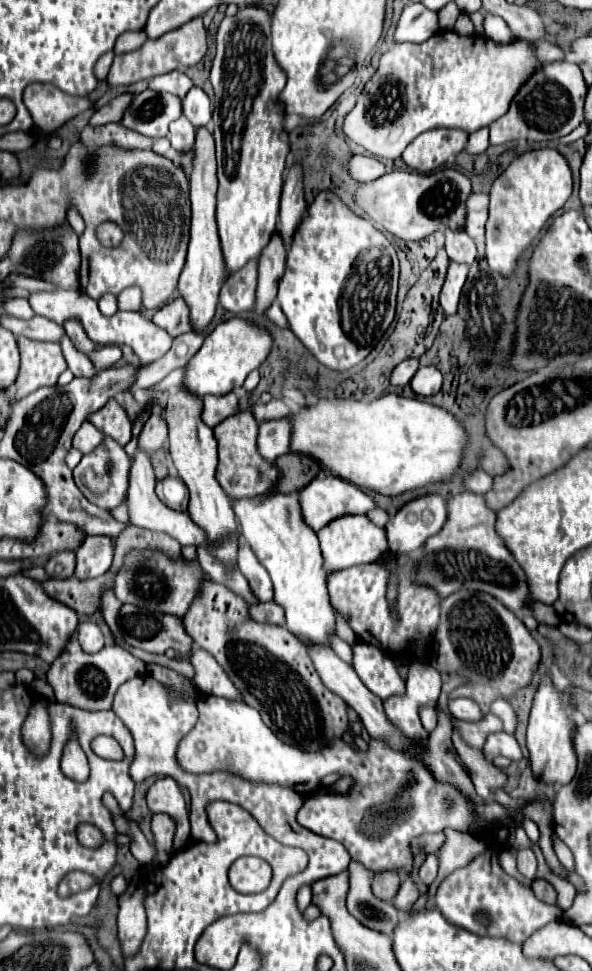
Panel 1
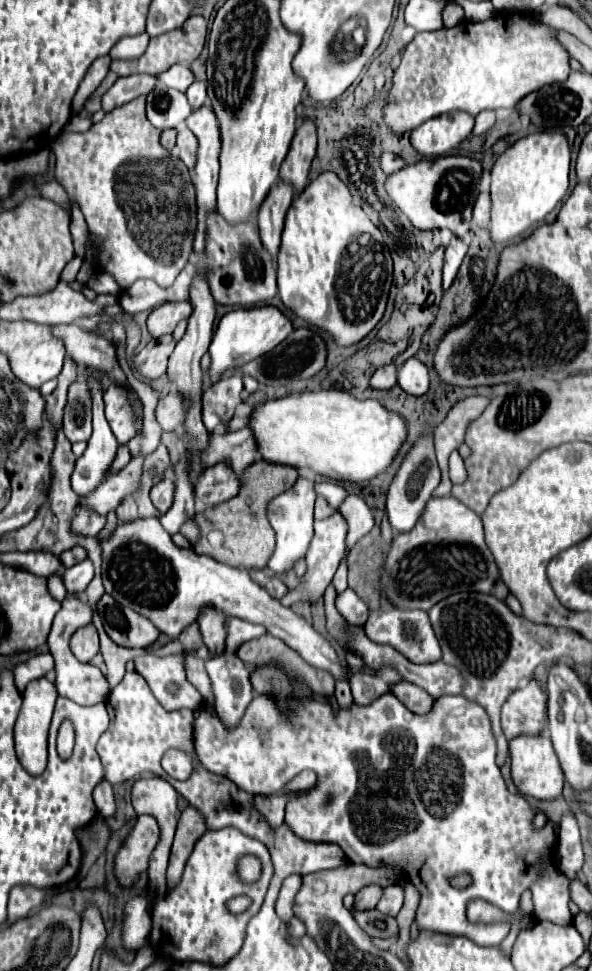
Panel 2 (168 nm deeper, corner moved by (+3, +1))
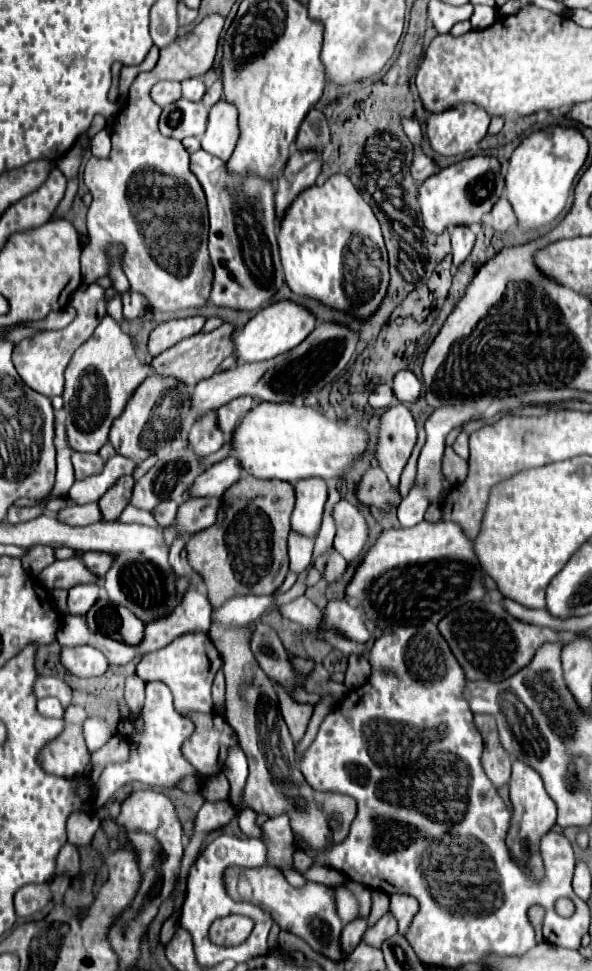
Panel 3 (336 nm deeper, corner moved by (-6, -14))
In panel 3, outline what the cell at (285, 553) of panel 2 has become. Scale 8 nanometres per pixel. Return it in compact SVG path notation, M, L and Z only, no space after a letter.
M318 477L300 479L294 485L294 491L296 491L296 507L292 511L292 529L308 537L314 537L320 527L324 503L328 497L326 481Z

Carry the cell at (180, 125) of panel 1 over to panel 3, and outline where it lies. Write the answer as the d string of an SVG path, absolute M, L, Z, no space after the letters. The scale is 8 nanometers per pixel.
M204 149L192 153L190 157L190 169L200 179L206 199L208 199L209 234L208 251L212 265L214 265L214 285L210 293L210 305L230 307L230 309L242 309L242 311L258 311L272 303L274 293L284 283L282 263L278 255L278 243L276 243L276 209L274 209L274 185L268 179L262 179L258 175L232 175L228 173L228 167L222 159L206 153Z

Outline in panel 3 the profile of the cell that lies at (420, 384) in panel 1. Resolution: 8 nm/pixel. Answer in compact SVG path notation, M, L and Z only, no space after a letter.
M402 369L394 375L392 391L394 391L394 397L402 403L416 403L420 397L420 387L422 387L420 381L408 369Z

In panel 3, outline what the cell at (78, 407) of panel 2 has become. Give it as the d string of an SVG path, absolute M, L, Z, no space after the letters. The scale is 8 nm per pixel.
M106 315L96 327L94 335L76 349L66 369L66 385L62 399L70 447L74 451L98 453L100 447L108 441L112 421L122 415L128 399L150 375L150 371L152 367L140 363L140 359L136 357L130 335L124 333L110 315Z

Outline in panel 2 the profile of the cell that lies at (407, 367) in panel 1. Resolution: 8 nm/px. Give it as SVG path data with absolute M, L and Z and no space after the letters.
M387 364L383 368L379 368L373 376L371 376L371 386L379 388L379 390L389 390L397 384L397 366L395 364Z

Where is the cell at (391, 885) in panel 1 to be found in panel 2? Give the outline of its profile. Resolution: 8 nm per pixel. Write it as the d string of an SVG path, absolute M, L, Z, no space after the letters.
M367 886L367 888L363 888L363 890L359 890L359 892L355 894L355 898L357 898L357 904L355 904L355 906L357 906L359 910L375 908L381 896L383 896L383 888L381 888L381 886Z

